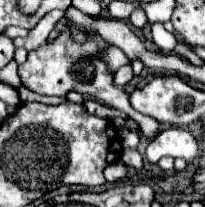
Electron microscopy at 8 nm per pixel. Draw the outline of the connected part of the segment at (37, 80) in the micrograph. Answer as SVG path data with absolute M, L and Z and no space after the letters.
M63 33L63 37L59 35L57 39L45 43L41 49L29 51L29 57L23 65L19 65L19 77L23 81L23 85L39 95L67 95L69 91L79 91L87 97L93 97L97 101L101 101L103 105L115 107L119 111L123 111L127 117L131 117L133 121L137 121L141 125L141 135L145 139L153 139L159 133L159 121L153 117L145 117L139 111L135 111L129 105L129 95L121 89L113 85L113 73L107 71L105 63L97 57L99 51L103 51L109 43L103 41L99 35L89 33L91 41L87 43L73 43L69 39L67 33Z

